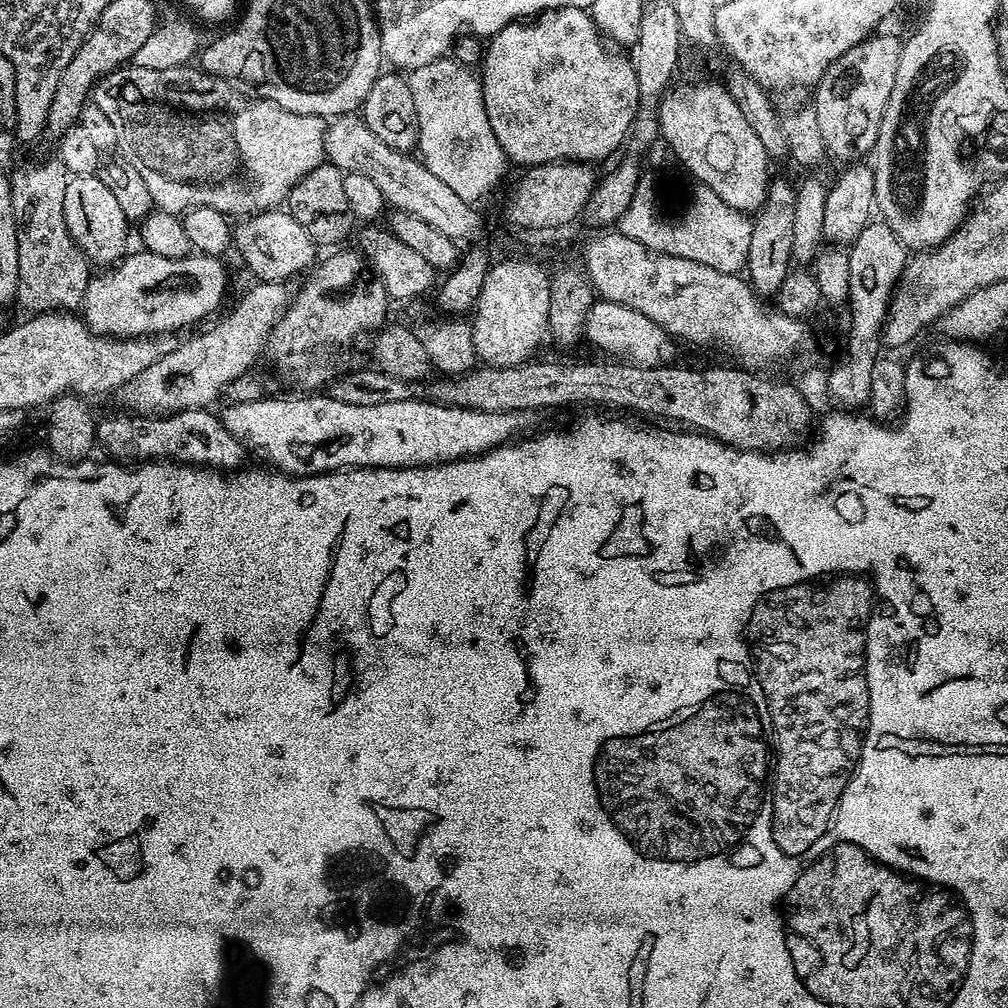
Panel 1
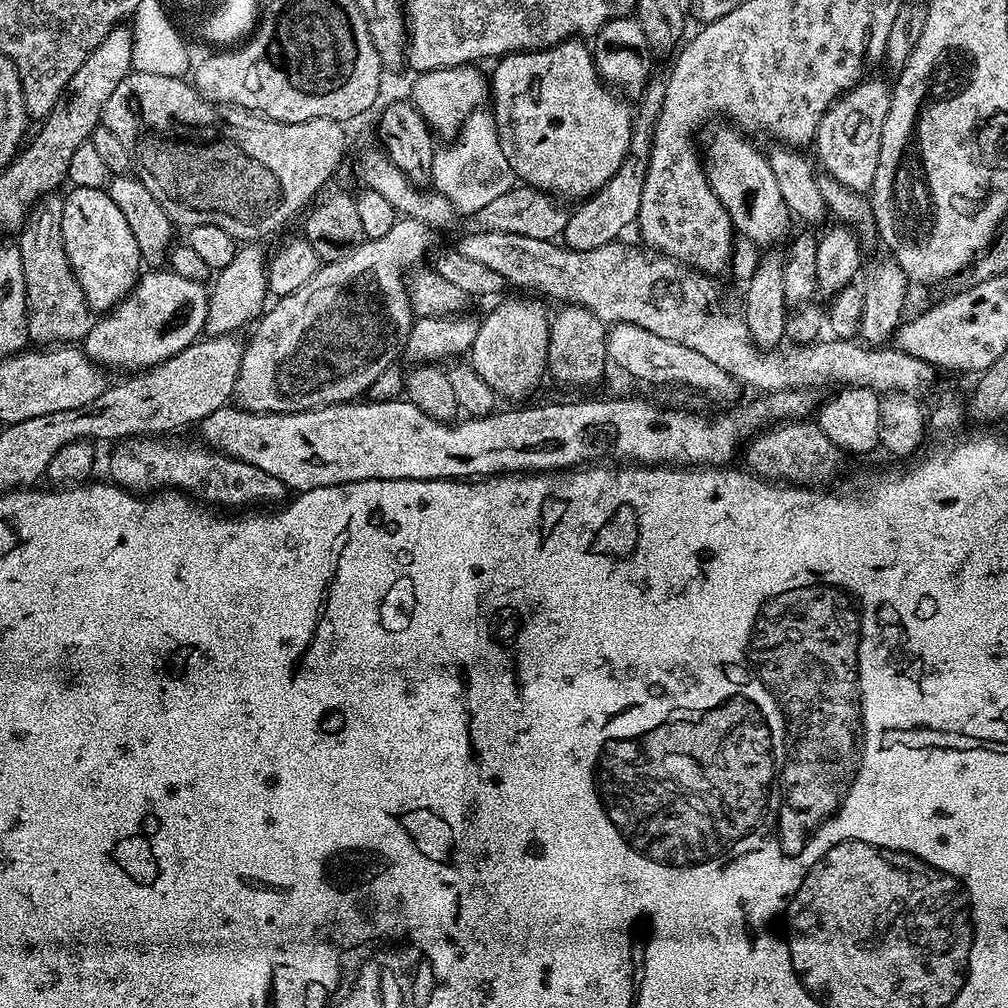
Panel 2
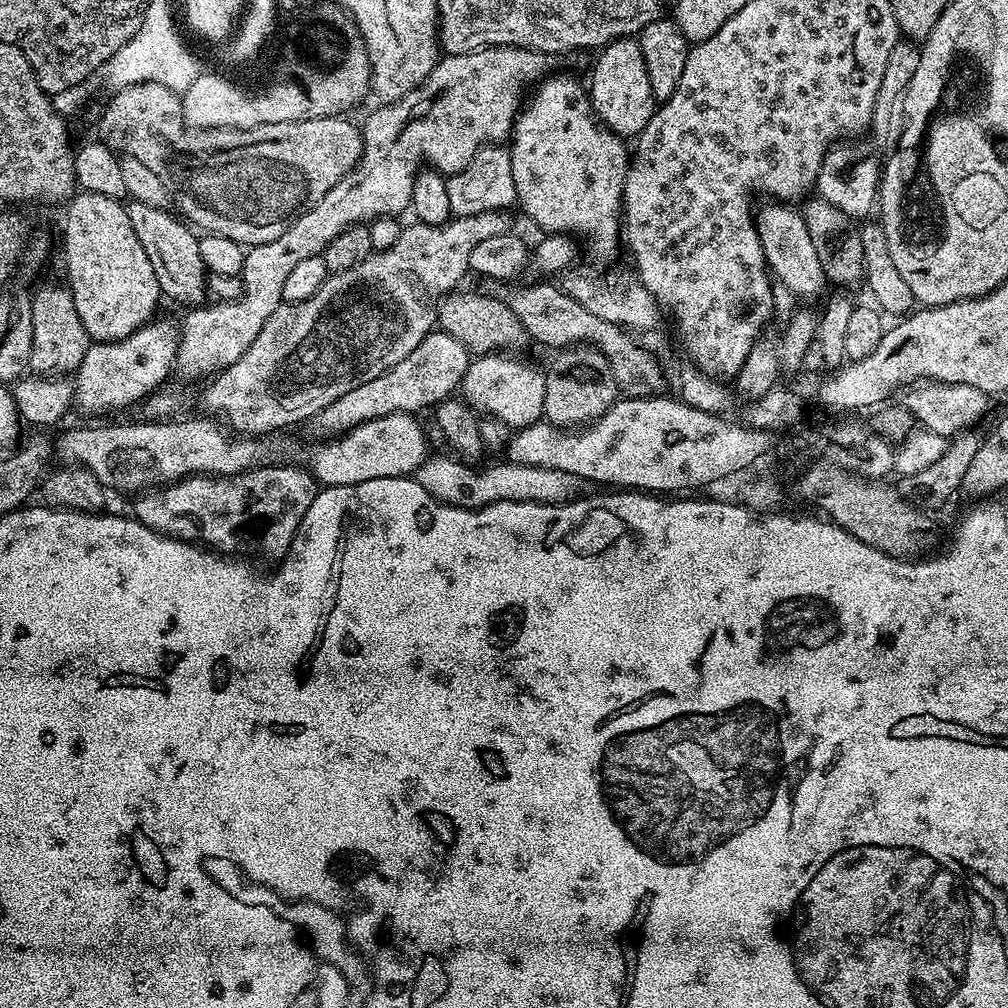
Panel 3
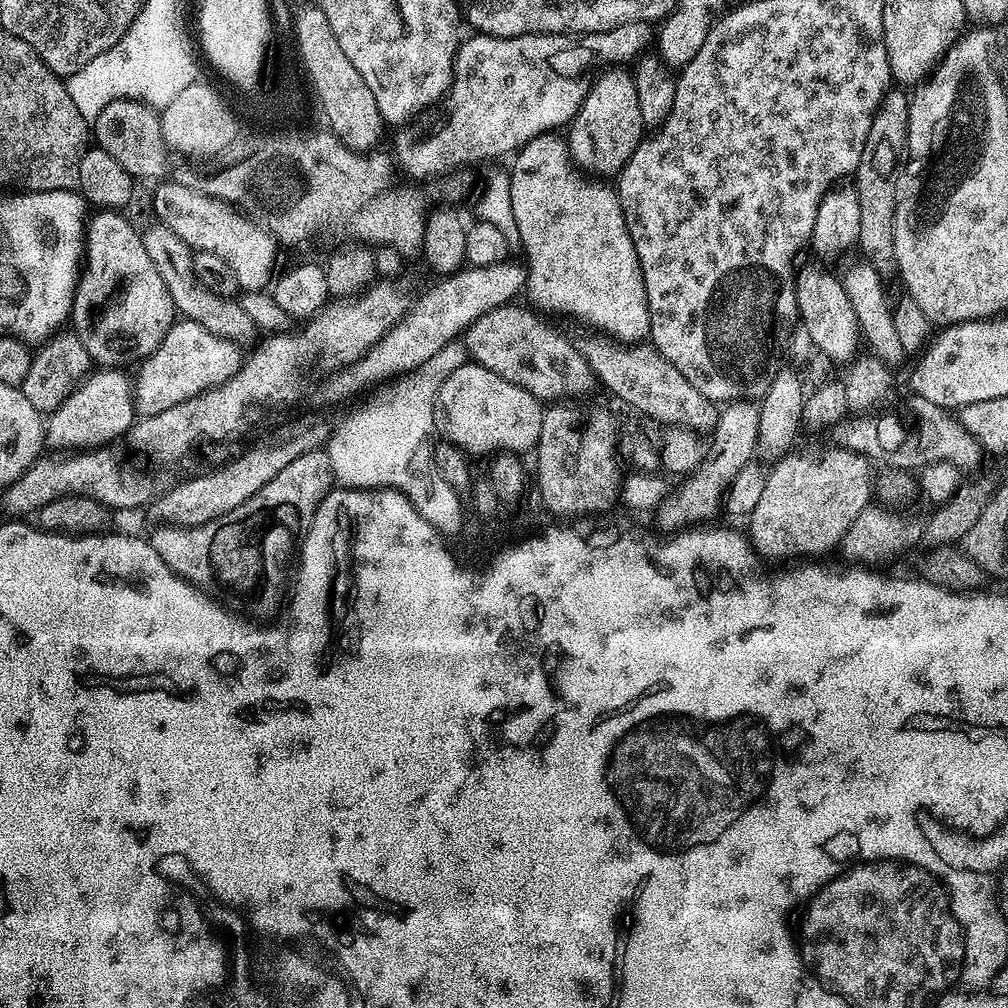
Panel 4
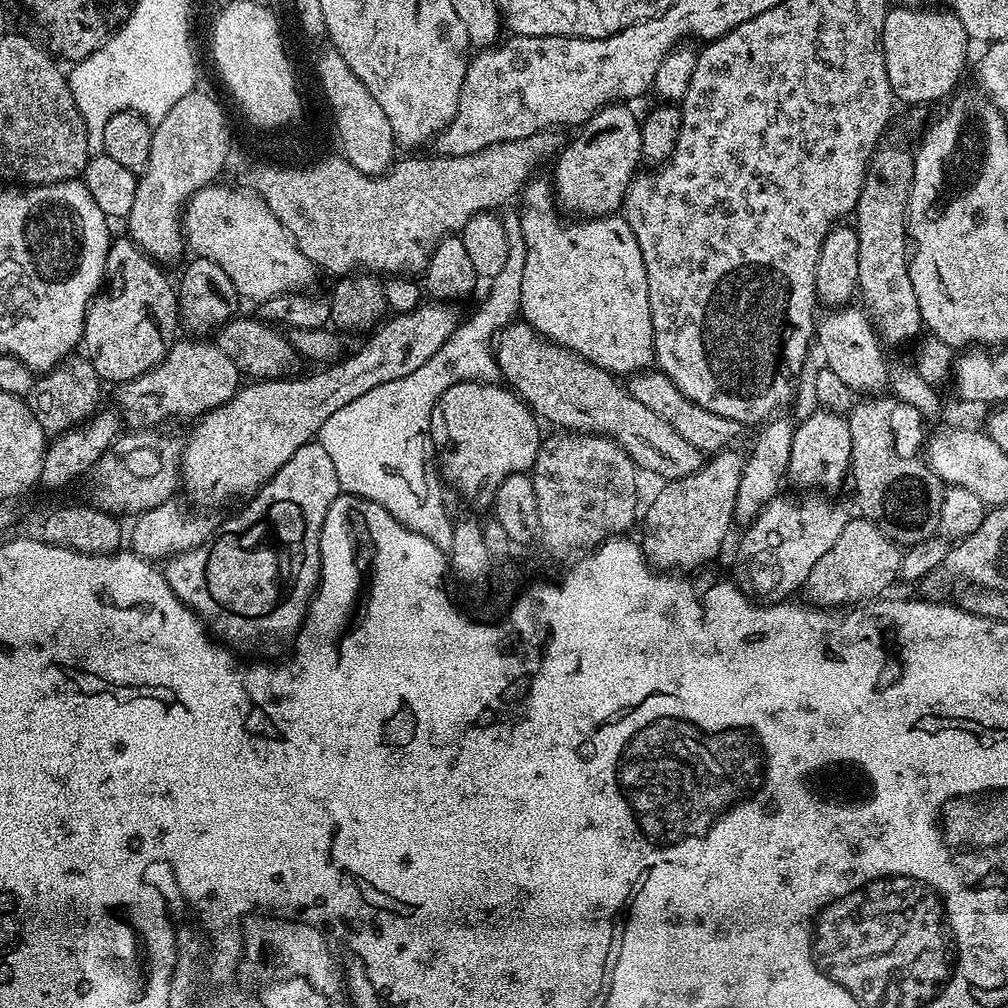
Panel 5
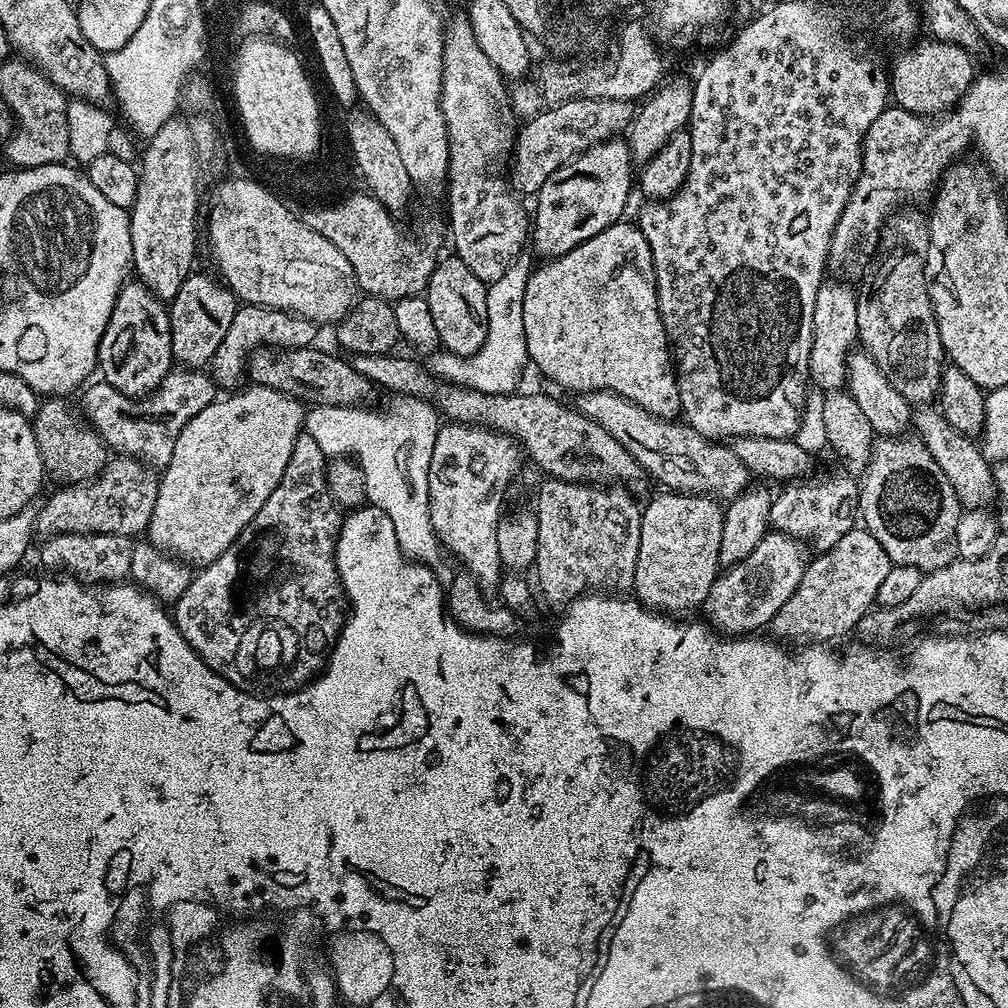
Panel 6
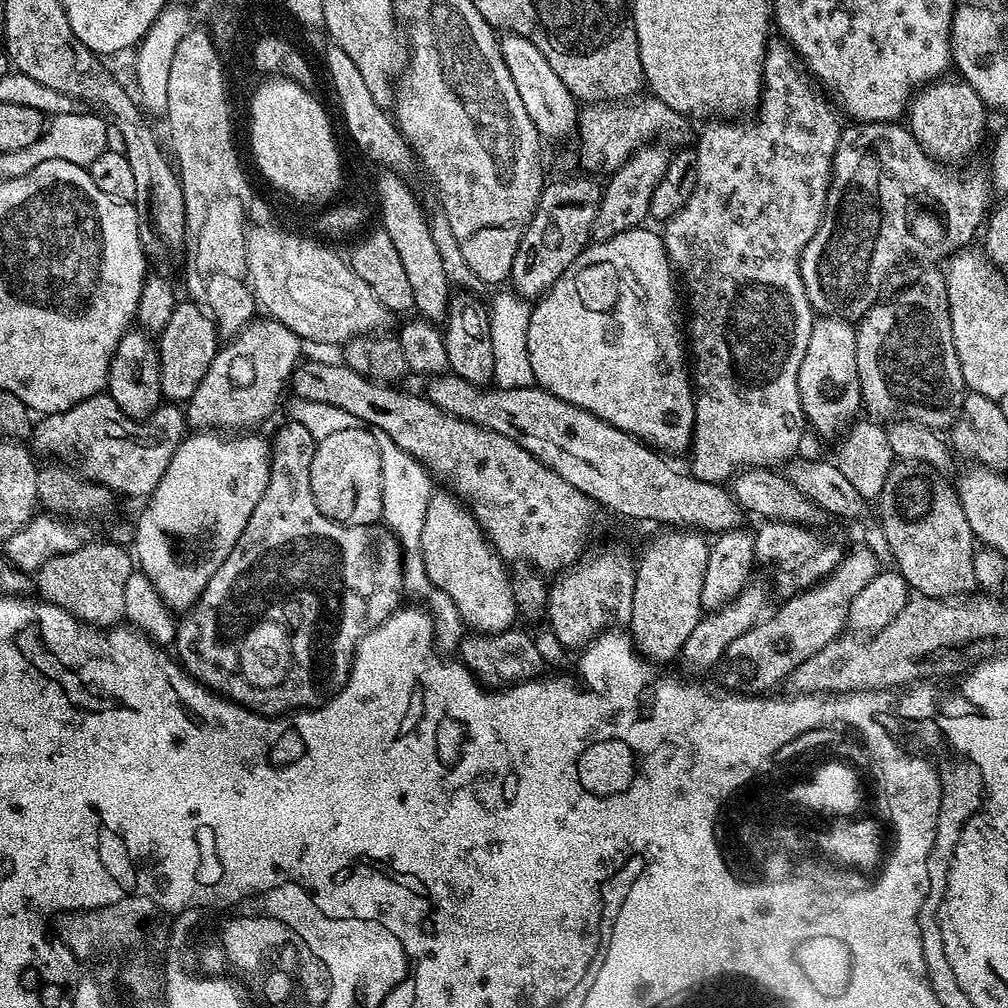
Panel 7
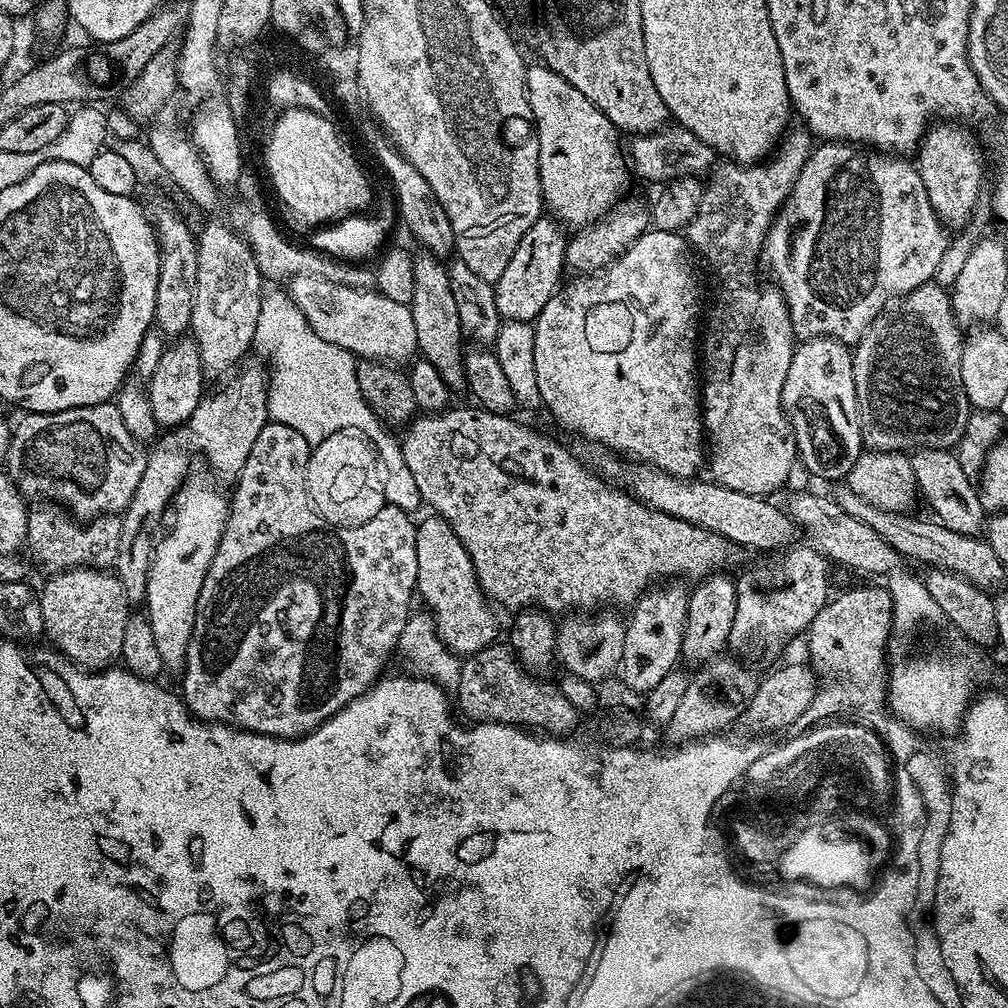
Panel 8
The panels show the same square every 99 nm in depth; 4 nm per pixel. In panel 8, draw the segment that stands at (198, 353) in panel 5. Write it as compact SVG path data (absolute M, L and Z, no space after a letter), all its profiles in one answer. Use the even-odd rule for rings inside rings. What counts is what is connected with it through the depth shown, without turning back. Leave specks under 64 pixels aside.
M115 403L82 406L61 412L30 412L21 417L20 421L15 421L12 430L6 471L25 498L32 502L61 505L81 522L105 514L123 513L132 501L134 490L138 490L138 482L142 482L148 452L145 445L136 443L130 430L126 430Z

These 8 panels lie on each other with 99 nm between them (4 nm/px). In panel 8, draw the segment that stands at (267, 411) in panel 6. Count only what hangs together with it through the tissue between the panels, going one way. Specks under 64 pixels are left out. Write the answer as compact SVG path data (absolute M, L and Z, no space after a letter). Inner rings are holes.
M189 479L175 494L176 513L168 524L168 533L157 544L155 541L144 597L150 630L154 630L154 642L158 645L158 654L162 654L165 669L184 667L188 643L194 634L198 594L202 594L202 582L206 582L210 562L214 562L214 554L222 542L229 507L229 497L225 493L223 496L210 481Z

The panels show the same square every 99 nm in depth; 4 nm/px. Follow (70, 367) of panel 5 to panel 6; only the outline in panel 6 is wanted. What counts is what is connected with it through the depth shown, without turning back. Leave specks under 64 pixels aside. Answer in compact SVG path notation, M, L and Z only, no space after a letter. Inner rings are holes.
M44 398L40 400L40 409L31 417L34 438L42 454L44 471L61 485L82 484L85 480L99 474L110 459L109 449L91 424L82 419L81 413L68 405L64 398Z

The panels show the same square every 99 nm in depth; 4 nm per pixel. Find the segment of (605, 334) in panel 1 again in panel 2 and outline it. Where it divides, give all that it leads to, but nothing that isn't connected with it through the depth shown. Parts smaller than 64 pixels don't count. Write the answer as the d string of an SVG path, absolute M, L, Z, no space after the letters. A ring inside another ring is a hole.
M614 324L607 329L606 335L609 361L636 380L645 380L648 384L689 384L694 391L705 392L712 400L728 400L742 391L735 378L710 362L710 358L698 354L698 350L678 346L678 342L670 342L670 338L658 338L658 334L642 330L642 326Z

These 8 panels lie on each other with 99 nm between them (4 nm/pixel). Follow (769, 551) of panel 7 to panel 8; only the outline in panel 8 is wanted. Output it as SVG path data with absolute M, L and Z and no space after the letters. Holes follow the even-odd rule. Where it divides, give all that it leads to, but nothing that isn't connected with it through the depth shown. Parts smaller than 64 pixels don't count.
M789 546L777 551L769 560L756 564L753 568L745 570L741 576L735 577L736 581L736 605L734 606L734 626L730 626L730 638L727 651L735 659L757 666L767 656L772 656L795 632L803 633L814 622L818 610L828 605L830 593L828 593L828 568L829 561L824 559L821 552L807 546Z

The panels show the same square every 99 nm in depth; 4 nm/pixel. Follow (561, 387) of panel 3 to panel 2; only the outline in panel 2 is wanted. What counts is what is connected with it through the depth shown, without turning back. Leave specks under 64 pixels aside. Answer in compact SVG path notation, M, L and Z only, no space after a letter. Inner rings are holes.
M566 304L559 310L548 325L547 375L568 388L588 388L598 383L610 368L606 325L593 312L577 304Z

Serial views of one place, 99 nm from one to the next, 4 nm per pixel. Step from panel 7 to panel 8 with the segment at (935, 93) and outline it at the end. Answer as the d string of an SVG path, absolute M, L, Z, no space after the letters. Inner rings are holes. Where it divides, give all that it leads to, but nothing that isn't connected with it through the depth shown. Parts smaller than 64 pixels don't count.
M936 122L924 133L914 156L920 172L926 198L934 206L934 214L949 230L959 230L971 221L976 204L982 199L980 187L984 184L984 166L980 162L980 148L967 127L956 122Z

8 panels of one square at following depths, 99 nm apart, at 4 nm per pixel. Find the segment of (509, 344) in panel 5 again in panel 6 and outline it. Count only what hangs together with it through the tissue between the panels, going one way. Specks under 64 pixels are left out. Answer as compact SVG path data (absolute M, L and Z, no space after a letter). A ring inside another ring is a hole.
M601 390L586 392L579 397L578 407L583 416L590 417L598 426L602 426L630 454L645 473L648 472L664 484L665 489L685 494L707 494L727 502L735 496L747 492L750 487L750 474L738 458L734 458L732 448L724 442L707 440L698 430L694 430L687 422L679 419L663 420L630 402L617 392ZM749 480L749 481L748 481Z

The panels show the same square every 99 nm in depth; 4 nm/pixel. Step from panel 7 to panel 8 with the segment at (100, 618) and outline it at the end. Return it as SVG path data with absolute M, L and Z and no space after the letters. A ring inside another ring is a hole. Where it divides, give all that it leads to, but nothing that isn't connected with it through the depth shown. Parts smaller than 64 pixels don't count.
M71 568L65 572L53 572L47 579L44 589L41 587L38 592L44 619L43 635L49 636L63 655L85 670L115 665L121 659L122 630L126 630L130 615L130 597L120 577L102 568Z

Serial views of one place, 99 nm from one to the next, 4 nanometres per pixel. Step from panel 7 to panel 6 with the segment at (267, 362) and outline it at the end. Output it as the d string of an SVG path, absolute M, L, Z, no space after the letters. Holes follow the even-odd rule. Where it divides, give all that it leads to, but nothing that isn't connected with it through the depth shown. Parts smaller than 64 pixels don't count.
M244 304L237 307L234 322L230 322L230 330L226 330L226 338L222 338L222 346L218 346L218 350L214 354L210 365L210 375L221 389L235 389L241 383L239 380L245 379L248 357L253 352L265 346L310 348L317 343L316 332L318 332L318 325L313 320L307 320L292 312L283 312L277 308Z

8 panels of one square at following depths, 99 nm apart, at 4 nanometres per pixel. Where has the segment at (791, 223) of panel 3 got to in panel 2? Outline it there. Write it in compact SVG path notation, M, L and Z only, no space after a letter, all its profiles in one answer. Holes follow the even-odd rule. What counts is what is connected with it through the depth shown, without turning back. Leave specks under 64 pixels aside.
M722 124L711 134L706 150L703 149L702 163L711 189L730 214L733 229L743 239L766 248L776 245L774 243L789 235L792 215L782 198L767 155L743 136L739 129Z

